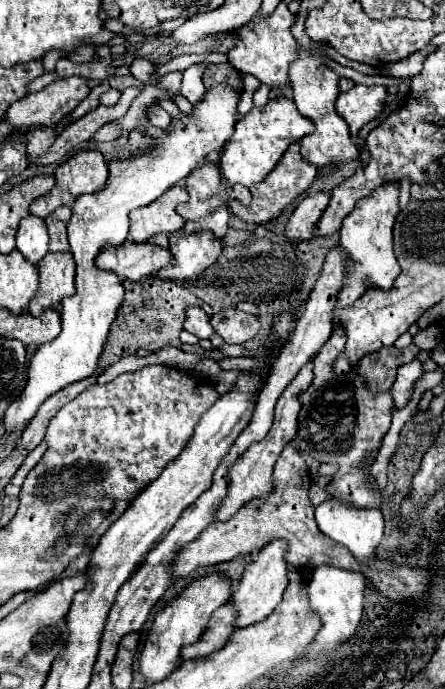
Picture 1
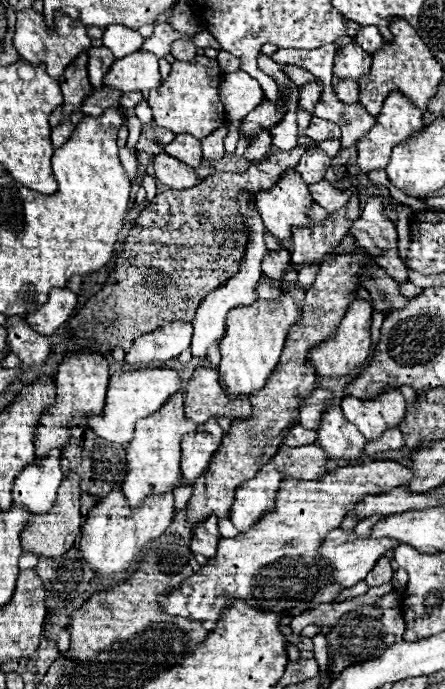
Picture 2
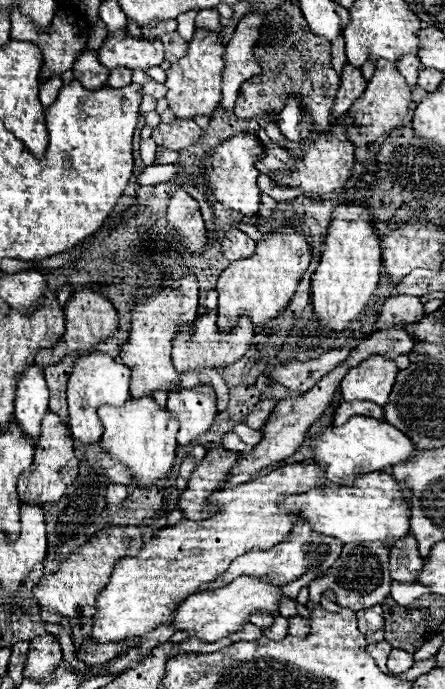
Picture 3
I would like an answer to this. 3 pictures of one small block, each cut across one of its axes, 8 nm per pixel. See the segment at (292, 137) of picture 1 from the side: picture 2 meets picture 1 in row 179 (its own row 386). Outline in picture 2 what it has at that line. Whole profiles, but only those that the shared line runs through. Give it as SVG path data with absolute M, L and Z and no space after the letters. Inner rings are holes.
M288 290L278 300L256 300L252 306L234 308L226 316L226 334L220 340L220 384L228 392L228 398L248 398L252 392L264 388L268 376L274 372L280 362L282 346L286 342L288 330L300 322L302 304L298 306L292 296L294 290Z

